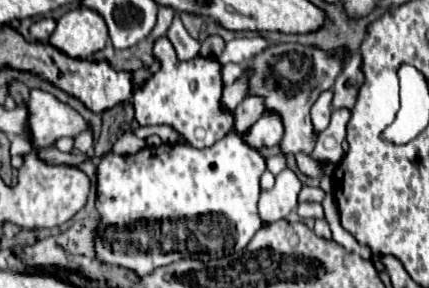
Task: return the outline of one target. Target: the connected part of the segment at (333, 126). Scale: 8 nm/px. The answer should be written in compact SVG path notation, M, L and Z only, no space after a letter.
M341 107L341 109L333 109L331 113L331 123L325 131L319 133L317 137L317 145L311 153L311 157L319 159L319 161L329 161L329 163L339 163L343 159L343 147L341 143L345 141L347 135L347 123L349 123L351 111Z

